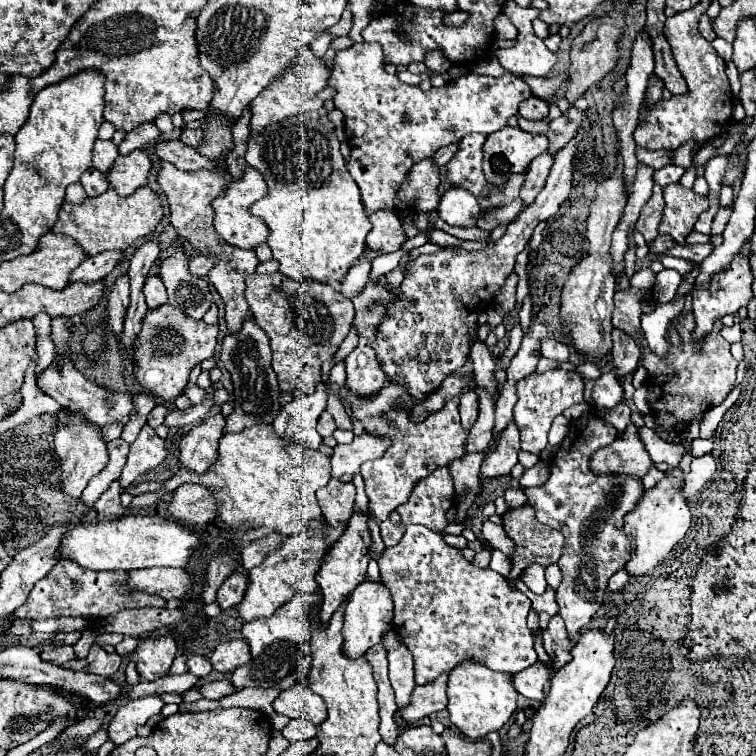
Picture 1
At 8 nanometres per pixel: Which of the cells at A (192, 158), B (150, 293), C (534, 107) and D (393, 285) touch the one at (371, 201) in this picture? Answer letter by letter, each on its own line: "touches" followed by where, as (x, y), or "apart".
A: apart
B: apart
C: touches (521, 103)
D: apart

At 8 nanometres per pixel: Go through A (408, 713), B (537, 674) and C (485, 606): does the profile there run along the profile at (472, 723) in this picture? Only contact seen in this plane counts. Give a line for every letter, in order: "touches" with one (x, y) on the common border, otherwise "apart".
A: touches (446, 691)
B: touches (513, 685)
C: touches (483, 664)

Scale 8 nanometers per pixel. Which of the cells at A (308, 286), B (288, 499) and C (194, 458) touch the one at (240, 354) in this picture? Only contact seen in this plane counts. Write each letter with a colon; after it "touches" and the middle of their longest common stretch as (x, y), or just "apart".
A: touches (270, 350)
B: touches (247, 427)
C: touches (224, 426)

